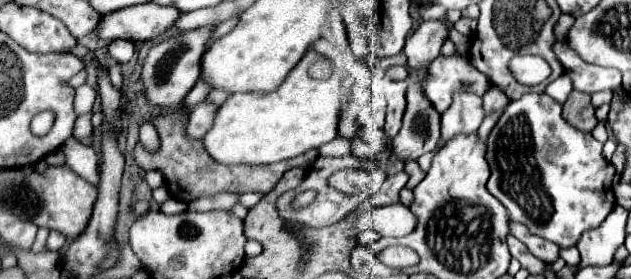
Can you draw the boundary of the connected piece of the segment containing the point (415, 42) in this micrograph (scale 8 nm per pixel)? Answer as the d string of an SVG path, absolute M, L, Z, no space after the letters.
M422 22L422 26L408 36L404 54L406 54L406 66L410 70L424 70L430 66L430 62L440 54L440 48L446 38L446 28L442 22Z

